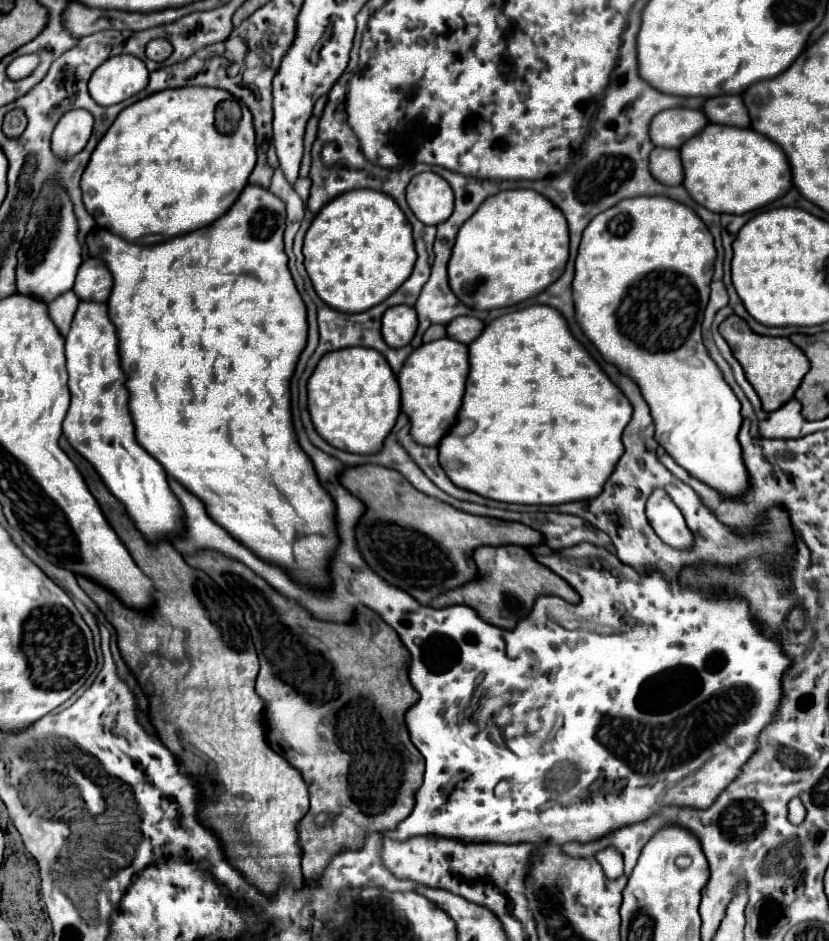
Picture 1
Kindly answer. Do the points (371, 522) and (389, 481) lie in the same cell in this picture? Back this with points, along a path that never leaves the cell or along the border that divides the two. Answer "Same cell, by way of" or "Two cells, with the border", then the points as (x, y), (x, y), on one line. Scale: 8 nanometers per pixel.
Same cell, by way of (378, 502)

